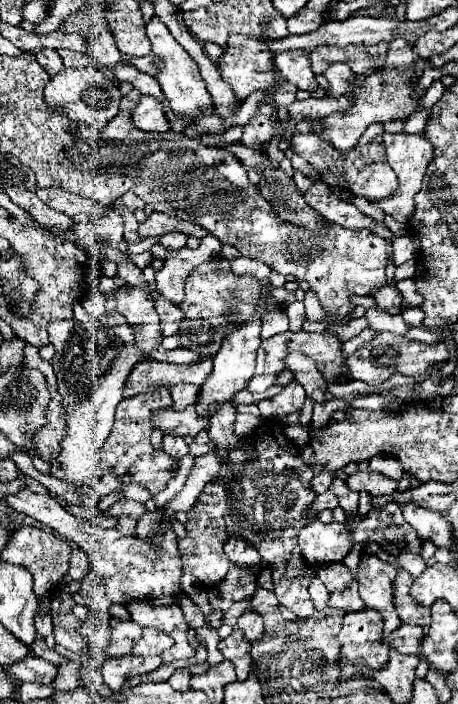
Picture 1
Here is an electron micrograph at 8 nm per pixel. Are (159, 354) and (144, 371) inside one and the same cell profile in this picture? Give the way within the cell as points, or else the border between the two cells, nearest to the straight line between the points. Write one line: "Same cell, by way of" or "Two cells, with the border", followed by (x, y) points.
Two cells, with the border (150, 360), (156, 360), (157, 362), (164, 362), (169, 364), (193, 365), (197, 362), (200, 362), (201, 360), (204, 360), (204, 357)

